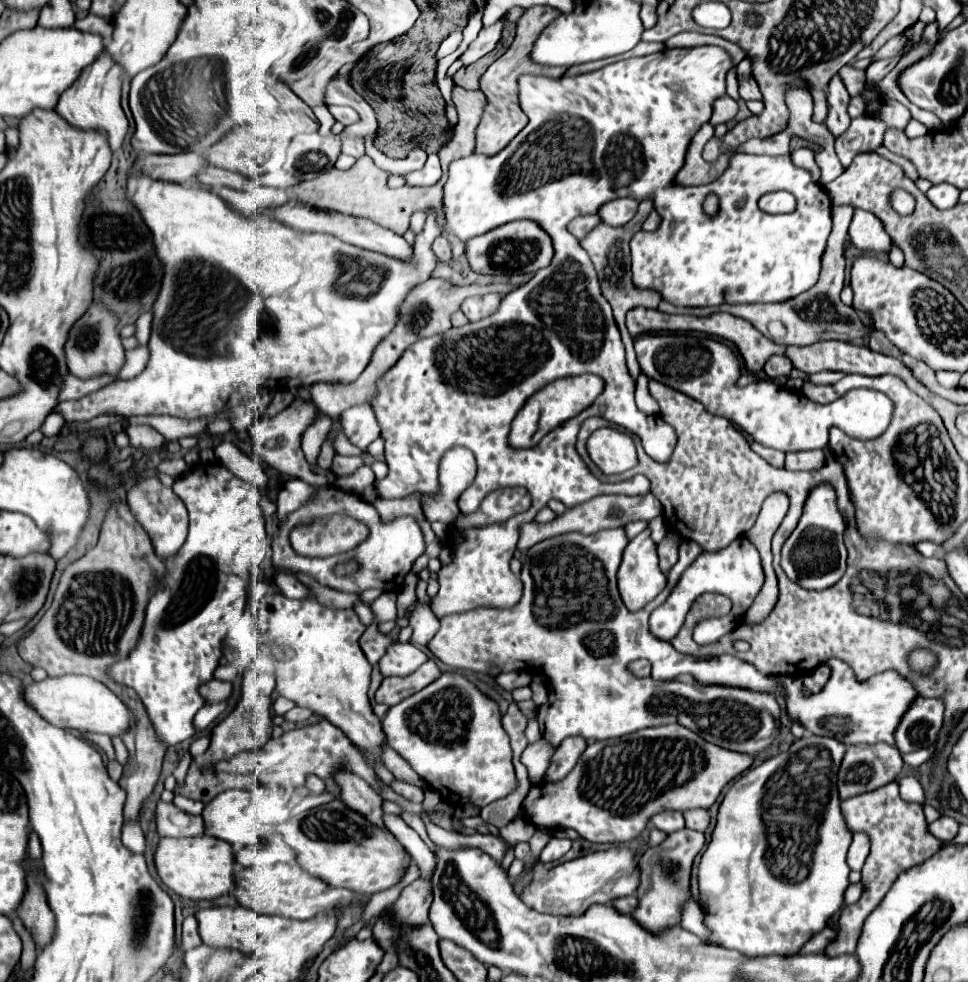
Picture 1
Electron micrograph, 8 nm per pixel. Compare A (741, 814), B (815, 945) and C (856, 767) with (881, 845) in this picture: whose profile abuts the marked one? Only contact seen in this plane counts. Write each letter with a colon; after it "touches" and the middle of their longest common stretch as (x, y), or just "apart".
A: touches (845, 818)
B: touches (831, 941)
C: touches (869, 790)

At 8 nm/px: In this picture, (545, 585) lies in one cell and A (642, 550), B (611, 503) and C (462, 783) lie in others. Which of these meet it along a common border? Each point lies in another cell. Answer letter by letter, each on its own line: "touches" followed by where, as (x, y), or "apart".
A: touches (616, 581)
B: touches (573, 531)
C: touches (457, 671)

